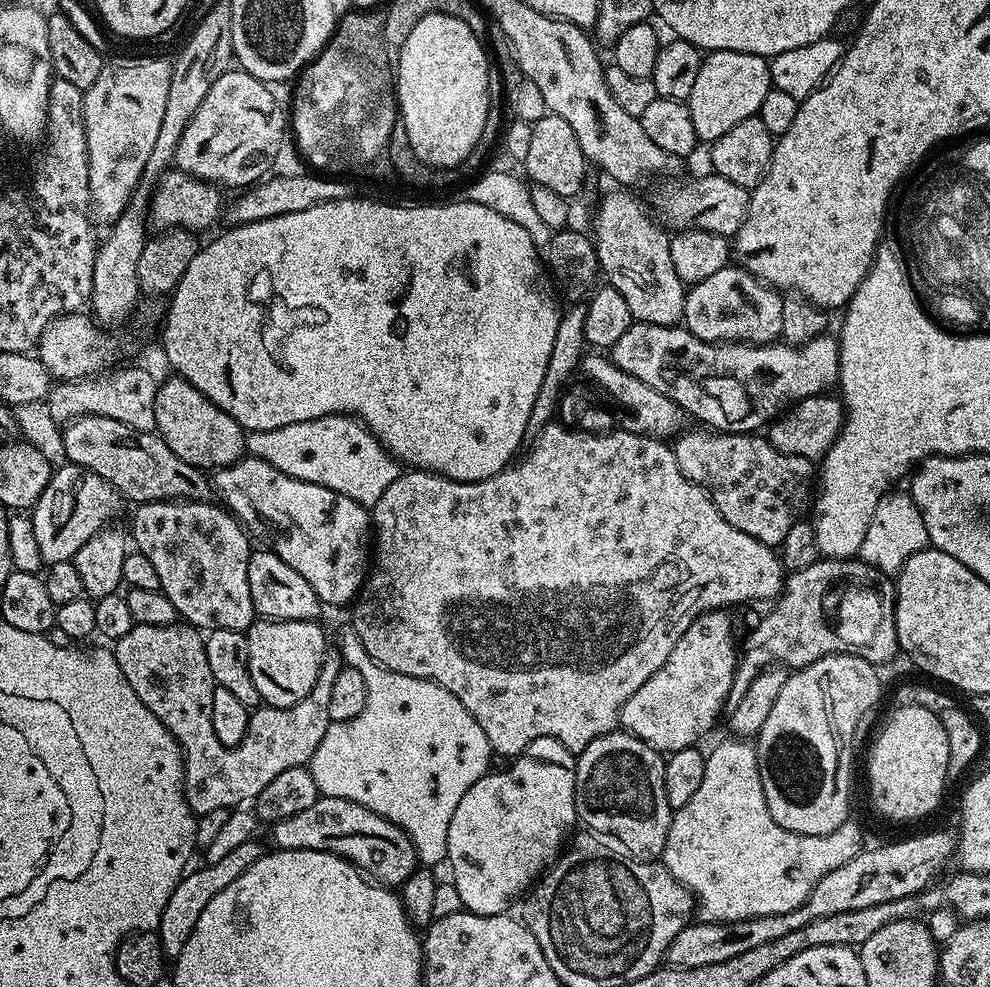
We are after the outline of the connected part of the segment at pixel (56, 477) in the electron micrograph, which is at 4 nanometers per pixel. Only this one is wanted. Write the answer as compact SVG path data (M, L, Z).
M66 463L57 467L46 490L42 490L38 502L30 509L34 539L38 541L45 565L66 562L76 556L82 545L94 538L94 534L115 521L112 519L119 514L120 504L120 493L113 490L106 478L98 478L98 474L77 464Z

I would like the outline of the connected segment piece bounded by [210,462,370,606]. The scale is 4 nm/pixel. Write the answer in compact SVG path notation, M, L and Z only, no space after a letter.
M244 463L217 468L211 473L211 487L224 495L228 511L253 537L268 540L267 547L314 586L321 605L351 605L370 572L369 509L346 494L302 482L269 464Z

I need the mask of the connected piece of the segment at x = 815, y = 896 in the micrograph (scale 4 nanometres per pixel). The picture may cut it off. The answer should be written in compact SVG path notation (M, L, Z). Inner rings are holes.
M928 832L925 836L908 836L905 840L896 840L893 844L884 844L881 848L865 847L850 862L838 866L838 870L830 870L810 890L807 900L799 904L794 910L786 914L770 914L769 916L759 916L758 918L746 918L738 922L690 922L670 942L667 963L673 968L693 968L694 966L714 966L714 962L726 962L729 958L738 958L738 954L746 954L746 950L754 950L766 942L774 942L778 938L783 938L786 934L791 934L793 930L802 930L806 922L814 922L818 918L830 918L830 914L846 914L846 910L862 910L866 906L878 906L882 902L894 902L898 898L907 896L919 896L933 883L932 880L944 867L948 860L953 859L956 850L957 837L948 832Z

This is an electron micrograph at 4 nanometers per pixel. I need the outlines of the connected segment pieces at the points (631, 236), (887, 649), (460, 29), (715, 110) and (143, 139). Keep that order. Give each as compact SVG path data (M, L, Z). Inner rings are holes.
M616 191L620 192L608 192L601 198L600 205L596 208L596 217L592 220L592 228L590 227L603 279L611 288L618 290L622 298L626 298L626 306L630 306L633 321L667 328L679 325L684 318L686 285L678 278L678 270L674 270L674 262L670 259L669 233L656 225L657 217L655 215L652 217L644 209L644 204L638 197L628 193L631 191Z
M817 558L810 566L797 572L788 572L784 591L771 605L772 608L760 620L760 625L748 636L748 645L743 645L742 655L736 662L736 673L730 686L730 694L724 703L725 709L738 706L750 682L760 672L773 666L799 670L818 662L827 656L847 654L857 656L873 666L881 666L887 660L898 656L900 643L896 633L896 590L893 581L877 568L871 568L859 558L851 560L830 560Z
M445 12L426 14L426 18L422 18L422 22L418 22L418 26L414 26L414 30L410 30L410 38L406 38L406 46L400 48L398 59L395 61L394 87L398 101L398 120L406 130L406 138L410 138L410 146L414 150L414 154L421 162L428 165L429 169L456 170L459 164L463 165L467 161L468 155L474 150L474 146L480 141L480 135L486 126L490 107L490 101L488 101L488 58L490 62L490 56L488 52L488 56L484 53L484 48L476 36L479 36L477 29L470 27L462 18L451 16Z
M734 50L708 52L701 59L698 78L686 101L690 118L694 121L697 141L711 142L722 138L726 130L759 113L762 101L773 88L768 65L765 57Z
M124 56L121 60L109 59L98 74L98 82L84 92L84 125L86 126L86 150L90 166L90 194L92 214L97 221L117 220L122 210L140 188L140 179L146 170L146 162L154 150L158 129L162 126L162 114L166 111L166 96L170 94L172 64L156 56Z

